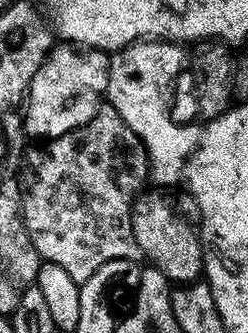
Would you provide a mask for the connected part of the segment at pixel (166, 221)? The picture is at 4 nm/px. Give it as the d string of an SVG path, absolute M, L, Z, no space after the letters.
M143 192L134 203L134 234L139 254L158 269L171 283L189 283L203 276L202 238L190 221L174 210L174 205L162 193Z

